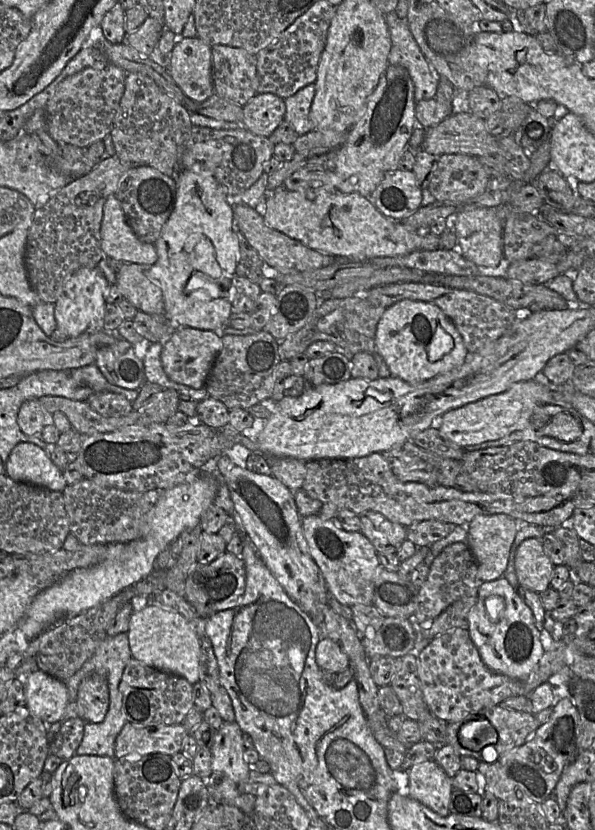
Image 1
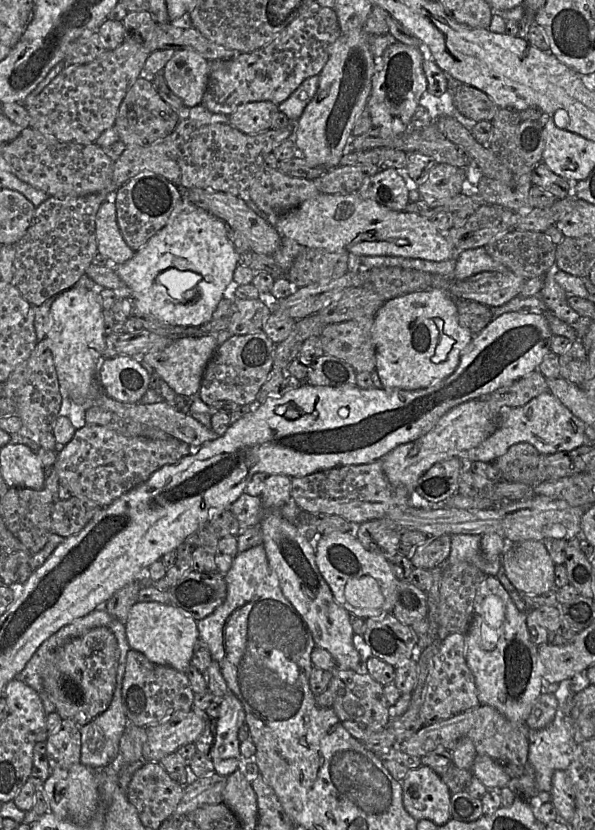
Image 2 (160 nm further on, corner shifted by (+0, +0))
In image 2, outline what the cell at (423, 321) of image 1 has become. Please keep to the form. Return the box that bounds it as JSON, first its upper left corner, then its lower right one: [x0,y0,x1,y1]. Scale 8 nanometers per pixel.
[373,288,472,390]

